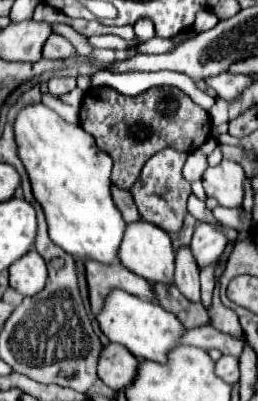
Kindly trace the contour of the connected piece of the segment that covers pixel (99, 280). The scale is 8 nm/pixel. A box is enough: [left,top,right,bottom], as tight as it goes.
[85,260,155,314]

